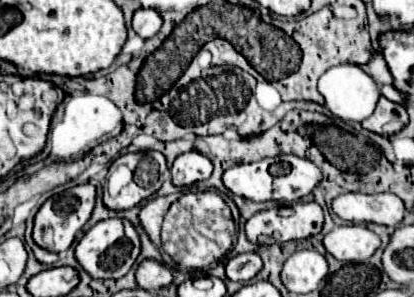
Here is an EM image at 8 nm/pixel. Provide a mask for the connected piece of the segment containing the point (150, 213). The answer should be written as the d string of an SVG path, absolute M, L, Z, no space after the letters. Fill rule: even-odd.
M177 193L175 195L167 195L167 197L151 199L139 211L139 221L141 221L143 229L147 231L149 239L157 245L157 249L161 249L161 225L163 225L163 217L165 217L167 209L171 207L171 203L175 199L177 199Z

